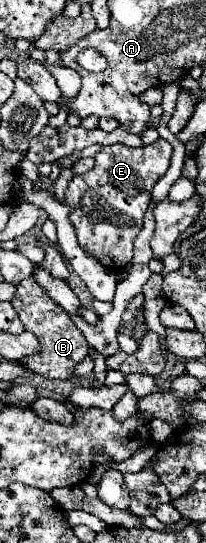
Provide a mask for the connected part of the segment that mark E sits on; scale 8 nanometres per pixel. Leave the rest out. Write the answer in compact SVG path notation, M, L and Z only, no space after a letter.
M158 139L152 145L130 149L126 145L104 147L94 159L96 165L86 175L74 175L66 189L66 205L72 207L68 219L76 229L80 247L92 253L106 269L122 271L132 261L134 239L142 229L142 217L150 201L152 187L164 177L172 157L172 145Z

